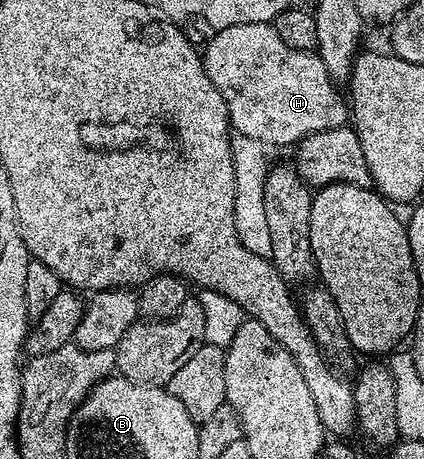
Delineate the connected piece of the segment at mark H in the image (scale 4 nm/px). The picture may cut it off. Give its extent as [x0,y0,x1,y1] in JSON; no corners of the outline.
[202,22,349,148]

